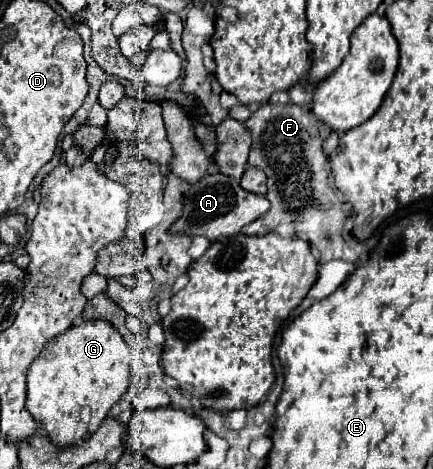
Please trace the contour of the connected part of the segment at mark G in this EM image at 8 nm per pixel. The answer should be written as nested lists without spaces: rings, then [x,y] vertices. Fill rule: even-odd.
[[[82,322],[80,326],[68,328],[62,336],[48,342],[50,346],[42,350],[36,364],[28,372],[28,394],[26,408],[36,422],[40,422],[42,432],[58,446],[66,448],[84,440],[96,432],[102,420],[108,416],[108,410],[122,398],[130,380],[130,348],[128,344],[108,326],[108,322]]]

